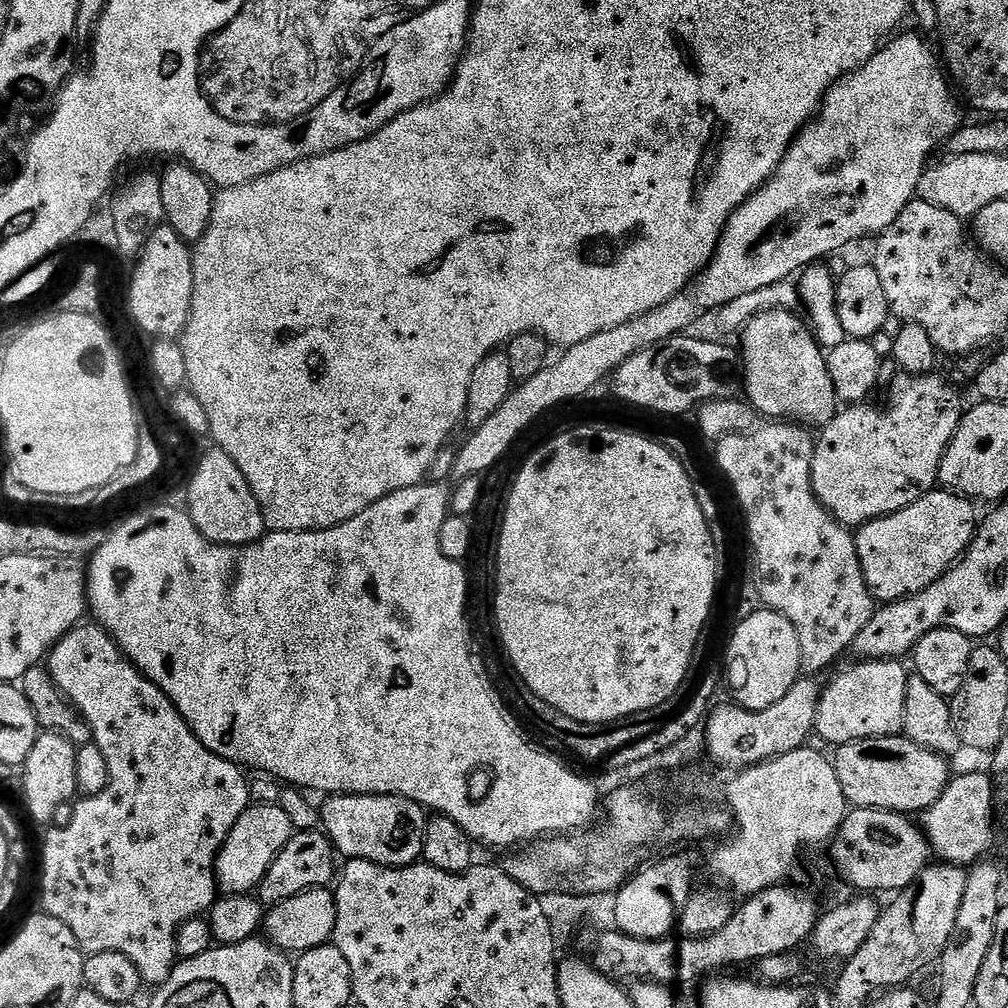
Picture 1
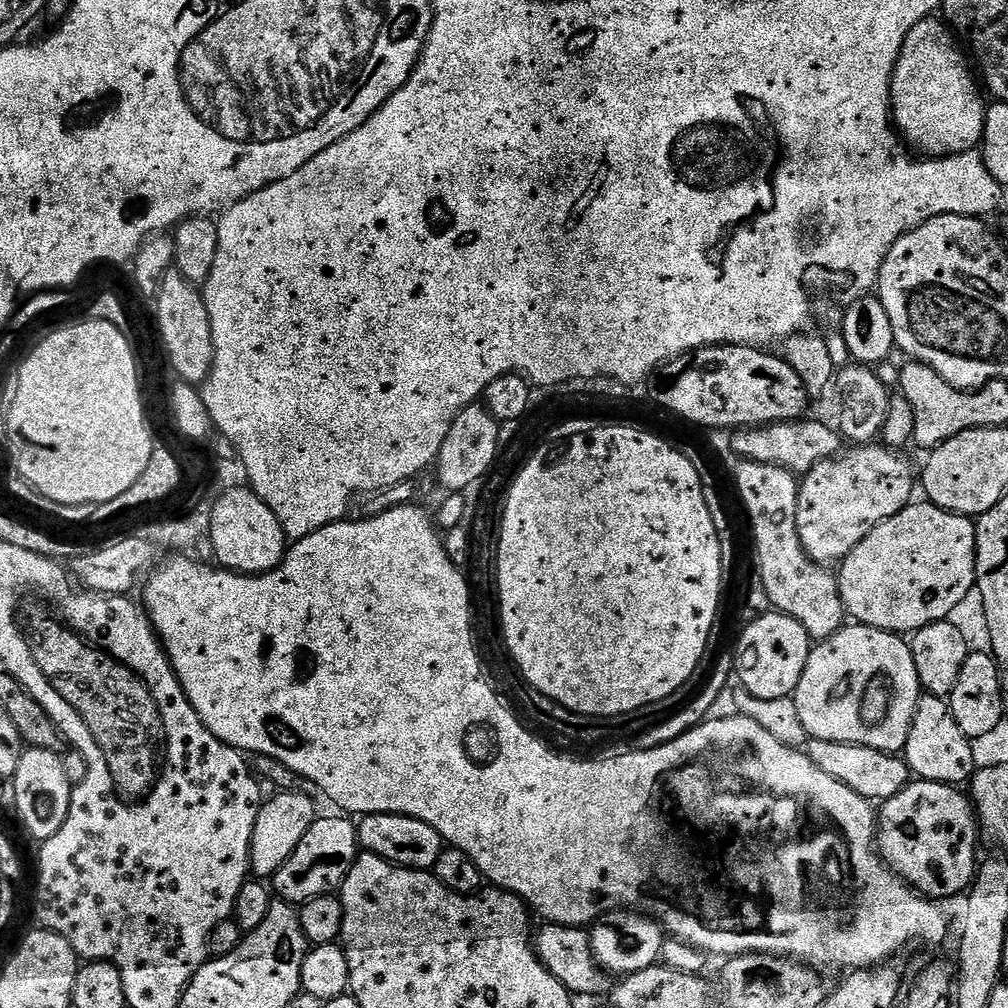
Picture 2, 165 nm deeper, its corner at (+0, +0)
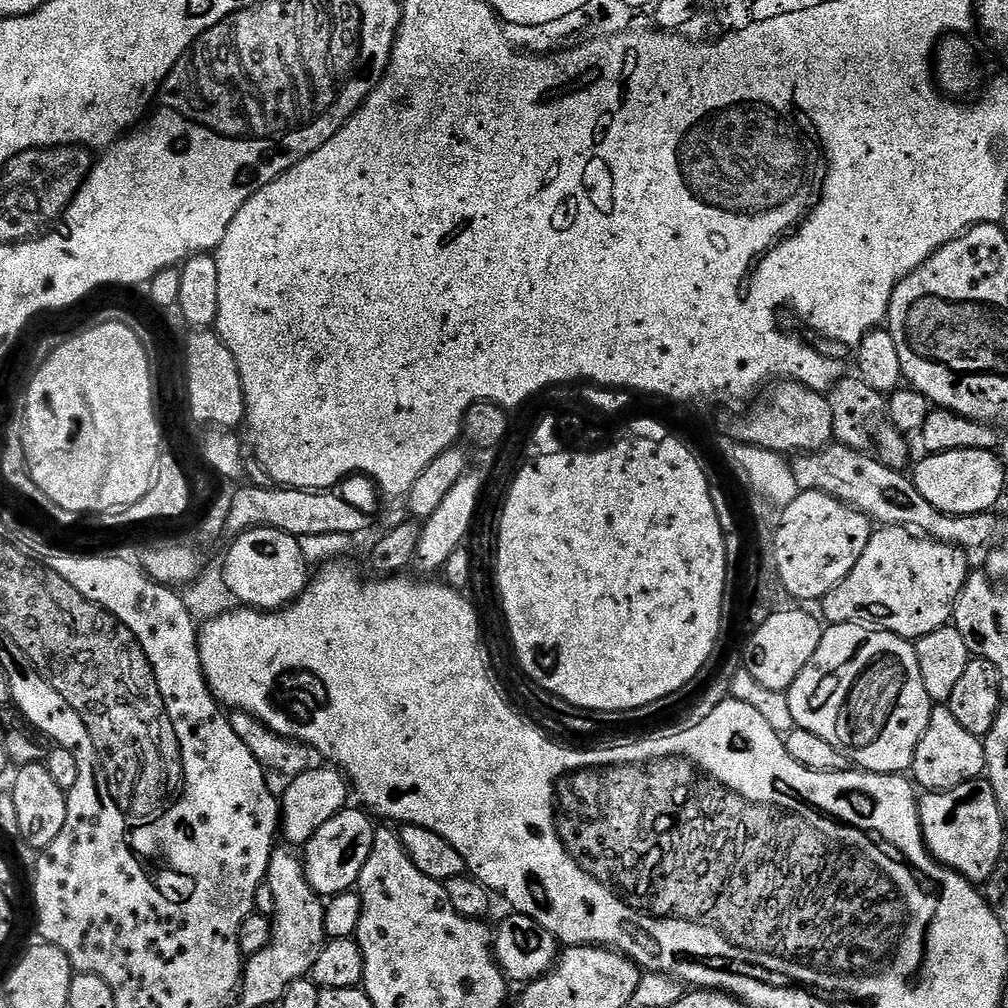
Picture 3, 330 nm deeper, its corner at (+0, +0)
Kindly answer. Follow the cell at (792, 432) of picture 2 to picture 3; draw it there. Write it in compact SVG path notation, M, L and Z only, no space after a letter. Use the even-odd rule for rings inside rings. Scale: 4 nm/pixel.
M833 442L819 448L817 452L797 455L791 465L792 479L798 482L800 491L828 492L851 508L864 512L869 520L880 526L915 530L925 537L965 550L987 549L992 544L991 540L1000 532L1000 520L995 511L969 516L947 516L930 506L922 494L918 494L915 484L903 471L887 468L880 459L867 451L858 452L850 446Z

